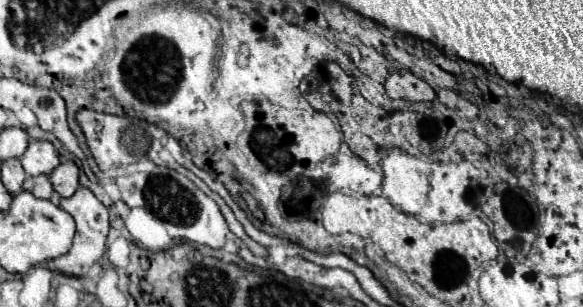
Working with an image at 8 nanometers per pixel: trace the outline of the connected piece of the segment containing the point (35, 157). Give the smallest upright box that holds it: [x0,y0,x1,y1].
[20,139,60,175]

